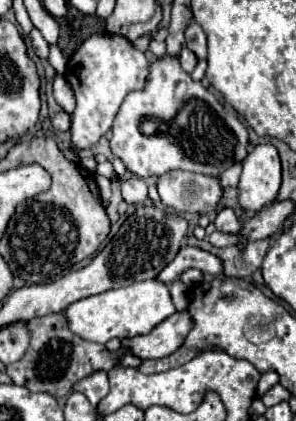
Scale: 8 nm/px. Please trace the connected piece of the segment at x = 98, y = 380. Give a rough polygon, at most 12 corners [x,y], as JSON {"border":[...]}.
{"border":[[97,371],[73,385],[91,405],[107,393],[107,373]]}

